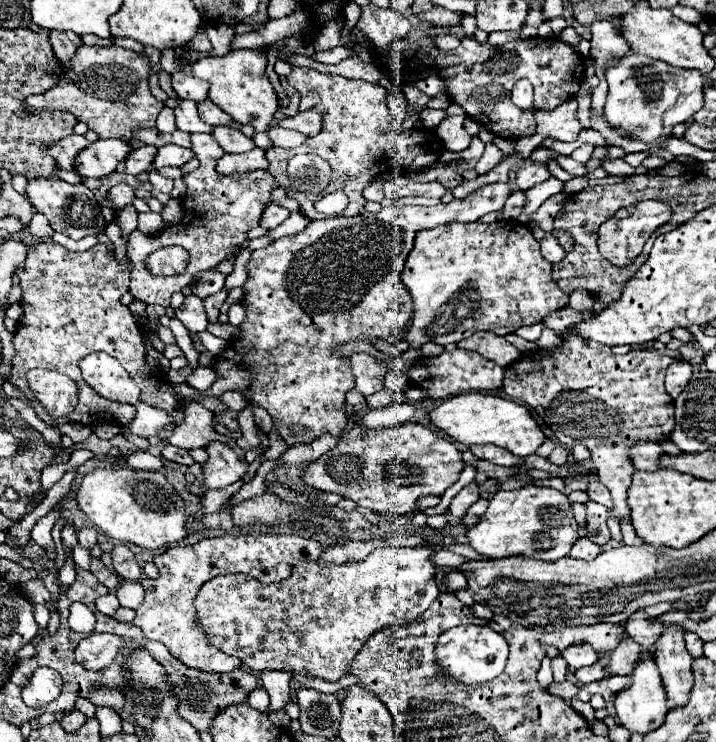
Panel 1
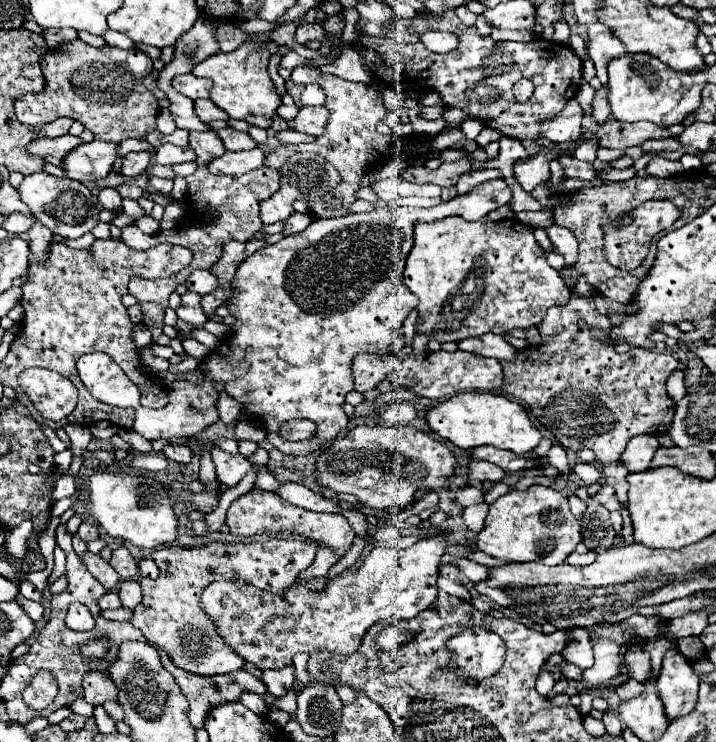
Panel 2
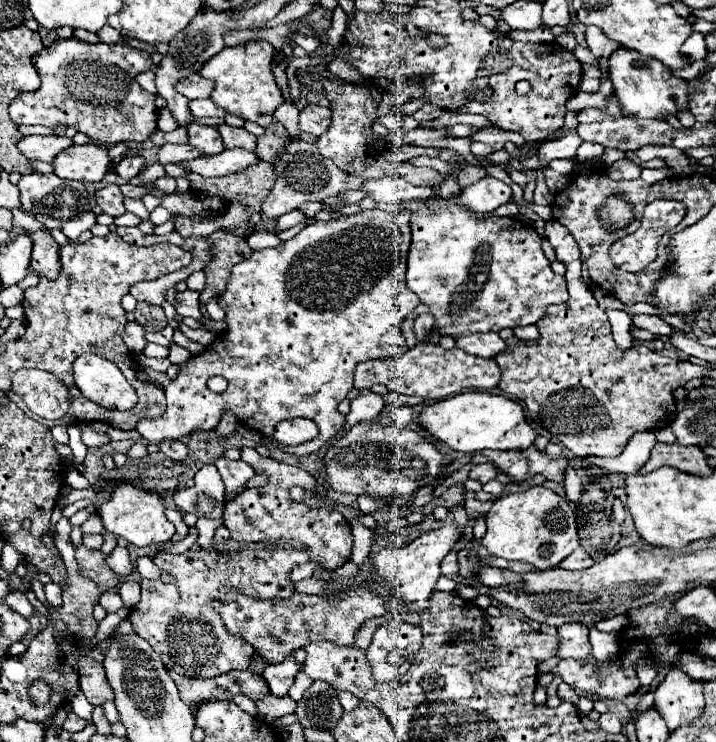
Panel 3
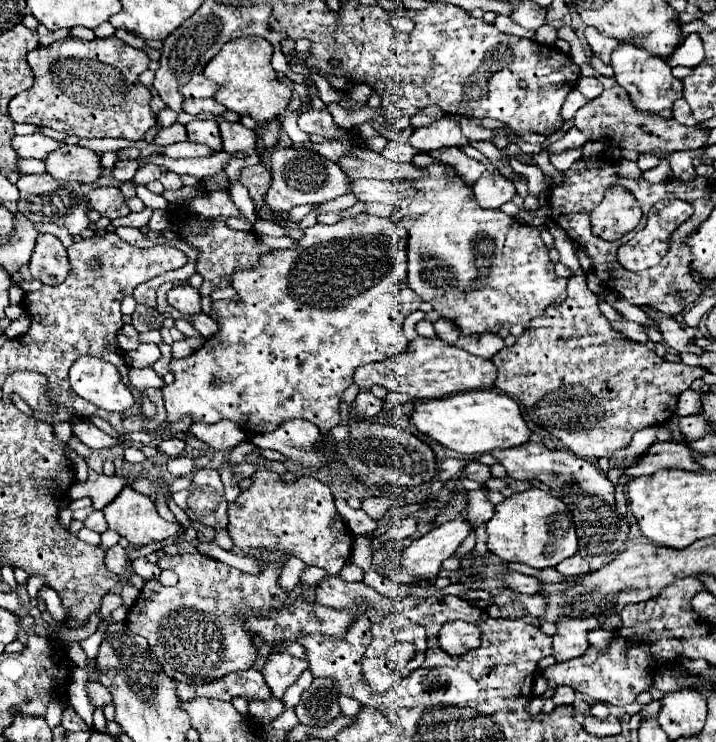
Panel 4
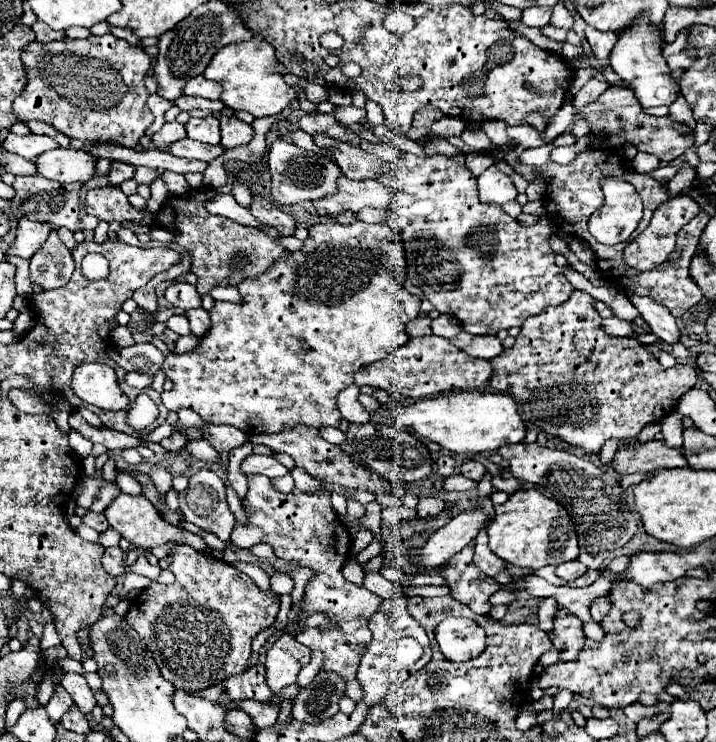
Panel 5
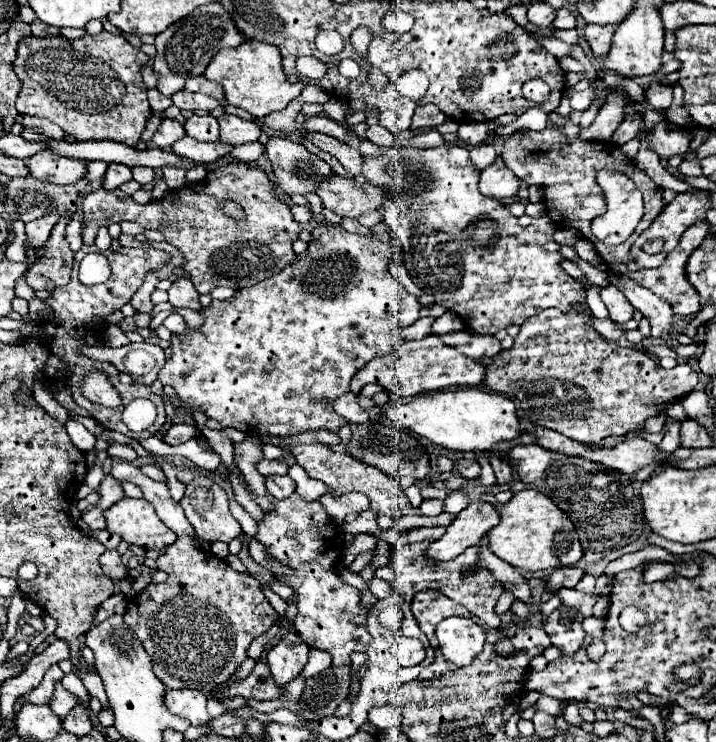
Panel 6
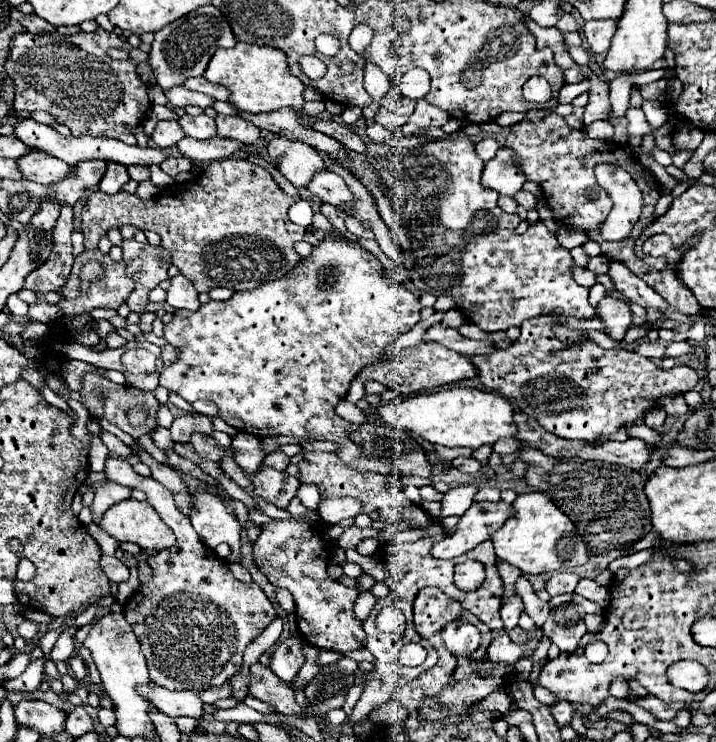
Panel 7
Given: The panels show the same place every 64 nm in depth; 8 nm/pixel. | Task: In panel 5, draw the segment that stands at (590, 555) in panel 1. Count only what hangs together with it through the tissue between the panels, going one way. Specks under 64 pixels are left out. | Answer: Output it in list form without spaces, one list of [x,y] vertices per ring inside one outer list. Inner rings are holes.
[[[568,560],[568,562],[560,564],[560,566],[556,566],[556,574],[558,574],[560,578],[564,578],[564,580],[576,580],[576,578],[582,576],[586,570],[588,570],[588,568],[586,568],[580,560]]]

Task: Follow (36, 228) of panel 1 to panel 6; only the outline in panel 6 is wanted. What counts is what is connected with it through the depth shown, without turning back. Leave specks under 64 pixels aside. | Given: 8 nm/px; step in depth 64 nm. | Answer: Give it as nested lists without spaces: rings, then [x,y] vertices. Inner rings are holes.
[[[58,220],[58,224],[52,228],[52,234],[48,238],[48,244],[44,248],[44,254],[36,258],[36,262],[26,272],[26,282],[34,290],[56,290],[60,286],[66,286],[72,272],[74,252],[70,250],[64,228],[68,222]]]

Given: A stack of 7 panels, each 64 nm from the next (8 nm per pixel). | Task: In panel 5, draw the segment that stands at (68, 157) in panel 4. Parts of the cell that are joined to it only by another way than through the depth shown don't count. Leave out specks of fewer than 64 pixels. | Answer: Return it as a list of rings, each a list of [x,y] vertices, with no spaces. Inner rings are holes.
[[[56,148],[36,158],[38,174],[56,182],[88,182],[96,176],[96,158],[74,148]]]

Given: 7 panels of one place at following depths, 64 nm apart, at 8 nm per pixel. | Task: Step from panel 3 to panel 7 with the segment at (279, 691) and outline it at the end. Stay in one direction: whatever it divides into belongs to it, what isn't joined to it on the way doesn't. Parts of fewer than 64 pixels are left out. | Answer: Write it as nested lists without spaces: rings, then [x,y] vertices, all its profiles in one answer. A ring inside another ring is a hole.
[[[290,636],[286,638],[272,654],[270,654],[270,670],[282,680],[282,682],[292,682],[292,678],[298,674],[298,670],[304,666],[306,658],[302,654],[304,642],[300,636]]]

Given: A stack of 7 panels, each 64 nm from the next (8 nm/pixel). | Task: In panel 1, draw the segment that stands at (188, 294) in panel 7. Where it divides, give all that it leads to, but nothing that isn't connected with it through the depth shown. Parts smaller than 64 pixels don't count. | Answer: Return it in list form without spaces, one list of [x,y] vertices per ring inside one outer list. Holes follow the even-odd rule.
[[[190,294],[186,296],[184,304],[176,310],[176,318],[188,328],[190,334],[198,334],[198,332],[204,332],[206,326],[208,326],[208,320],[206,320],[206,312],[204,312],[204,300]]]

